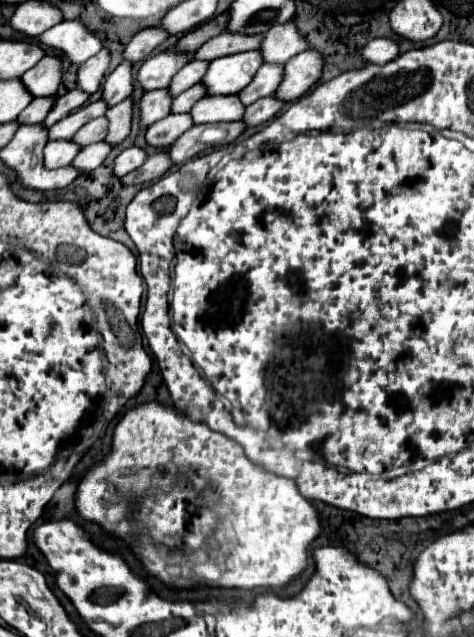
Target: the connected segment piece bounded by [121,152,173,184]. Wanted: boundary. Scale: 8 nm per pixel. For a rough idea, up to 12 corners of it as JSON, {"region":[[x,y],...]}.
{"region":[[157,152],[147,162],[123,176],[123,184],[159,180],[173,168],[167,152]]}

